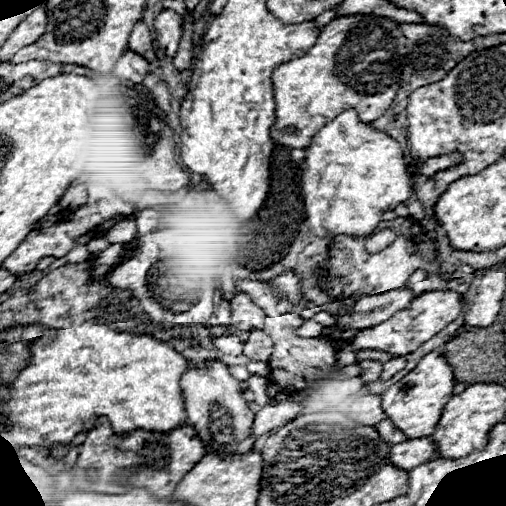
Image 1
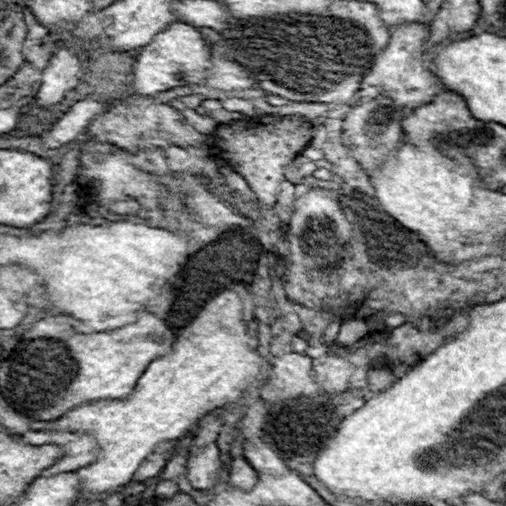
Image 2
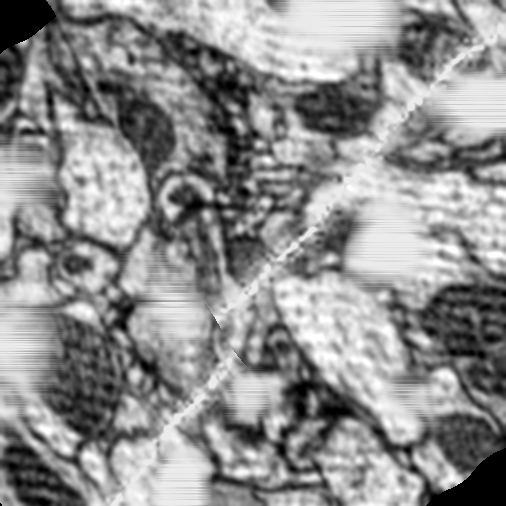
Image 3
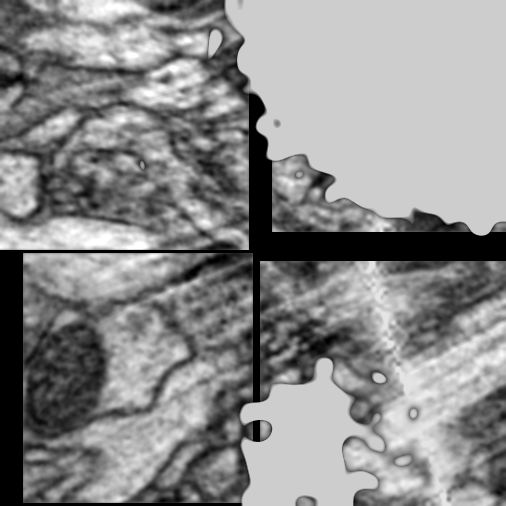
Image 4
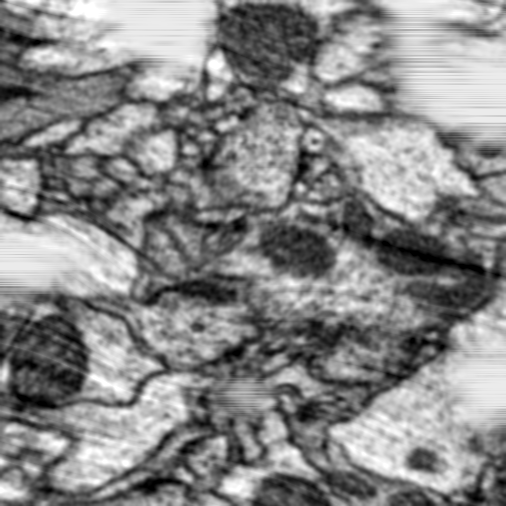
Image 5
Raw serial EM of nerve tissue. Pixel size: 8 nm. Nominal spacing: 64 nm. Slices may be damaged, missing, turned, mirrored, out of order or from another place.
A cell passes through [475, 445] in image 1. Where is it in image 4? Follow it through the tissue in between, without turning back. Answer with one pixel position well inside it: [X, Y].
[139, 47]

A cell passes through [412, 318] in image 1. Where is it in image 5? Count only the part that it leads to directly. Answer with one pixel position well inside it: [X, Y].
[104, 135]

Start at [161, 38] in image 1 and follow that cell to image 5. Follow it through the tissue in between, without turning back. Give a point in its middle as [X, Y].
[205, 456]

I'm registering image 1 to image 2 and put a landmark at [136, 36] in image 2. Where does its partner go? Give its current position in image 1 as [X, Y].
[467, 398]

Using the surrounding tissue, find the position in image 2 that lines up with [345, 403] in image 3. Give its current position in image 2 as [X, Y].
[49, 221]

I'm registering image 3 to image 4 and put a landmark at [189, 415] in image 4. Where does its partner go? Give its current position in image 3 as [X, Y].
[441, 193]

